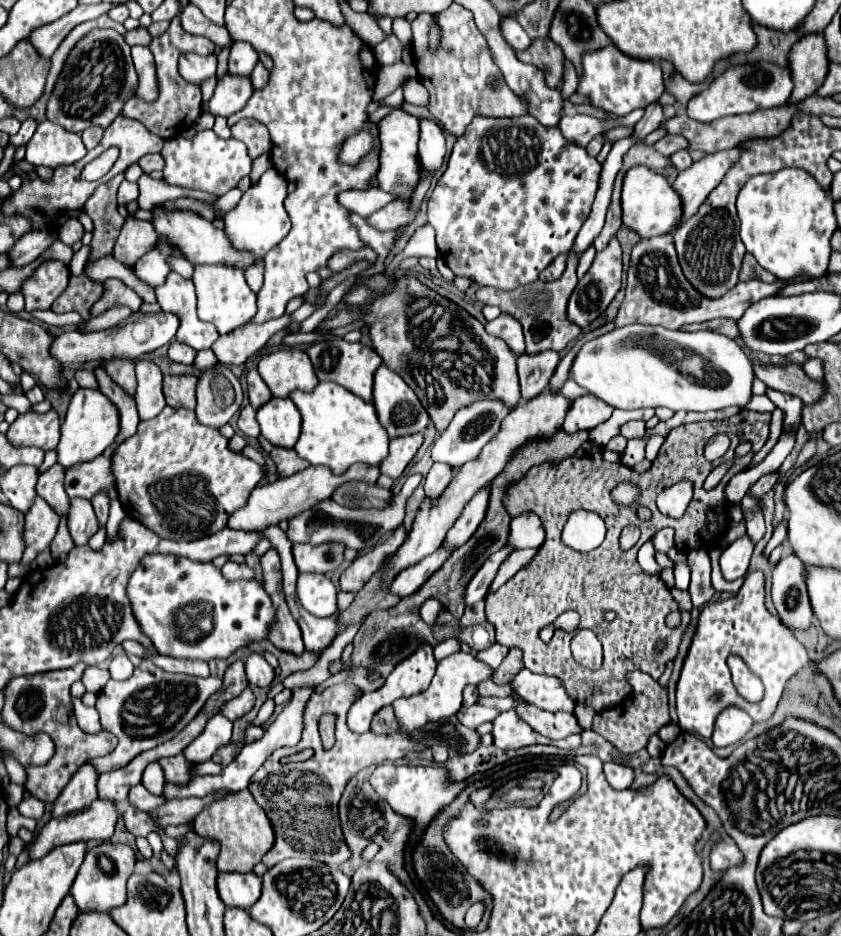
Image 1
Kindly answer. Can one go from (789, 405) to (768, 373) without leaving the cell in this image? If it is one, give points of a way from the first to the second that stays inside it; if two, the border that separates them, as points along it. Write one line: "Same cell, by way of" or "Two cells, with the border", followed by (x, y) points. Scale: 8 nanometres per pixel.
Two cells, with the border (768, 389), (777, 390), (777, 392), (782, 392), (783, 394), (795, 395), (797, 396), (797, 398), (801, 399), (801, 402), (804, 404), (804, 406)

